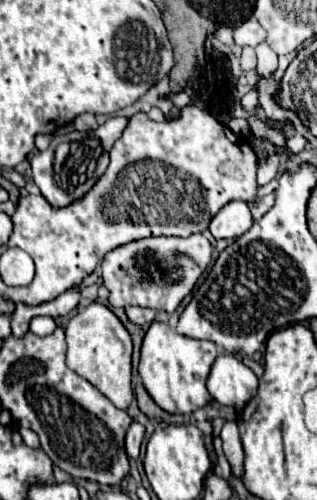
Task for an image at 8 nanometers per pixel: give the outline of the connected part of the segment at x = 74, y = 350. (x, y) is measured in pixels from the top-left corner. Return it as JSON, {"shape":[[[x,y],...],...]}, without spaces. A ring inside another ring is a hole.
{"shape":[[[92,302],[78,310],[74,318],[66,324],[66,364],[84,380],[88,380],[98,392],[102,392],[116,408],[126,410],[134,398],[132,392],[132,340],[122,322],[112,314],[110,308]]]}

